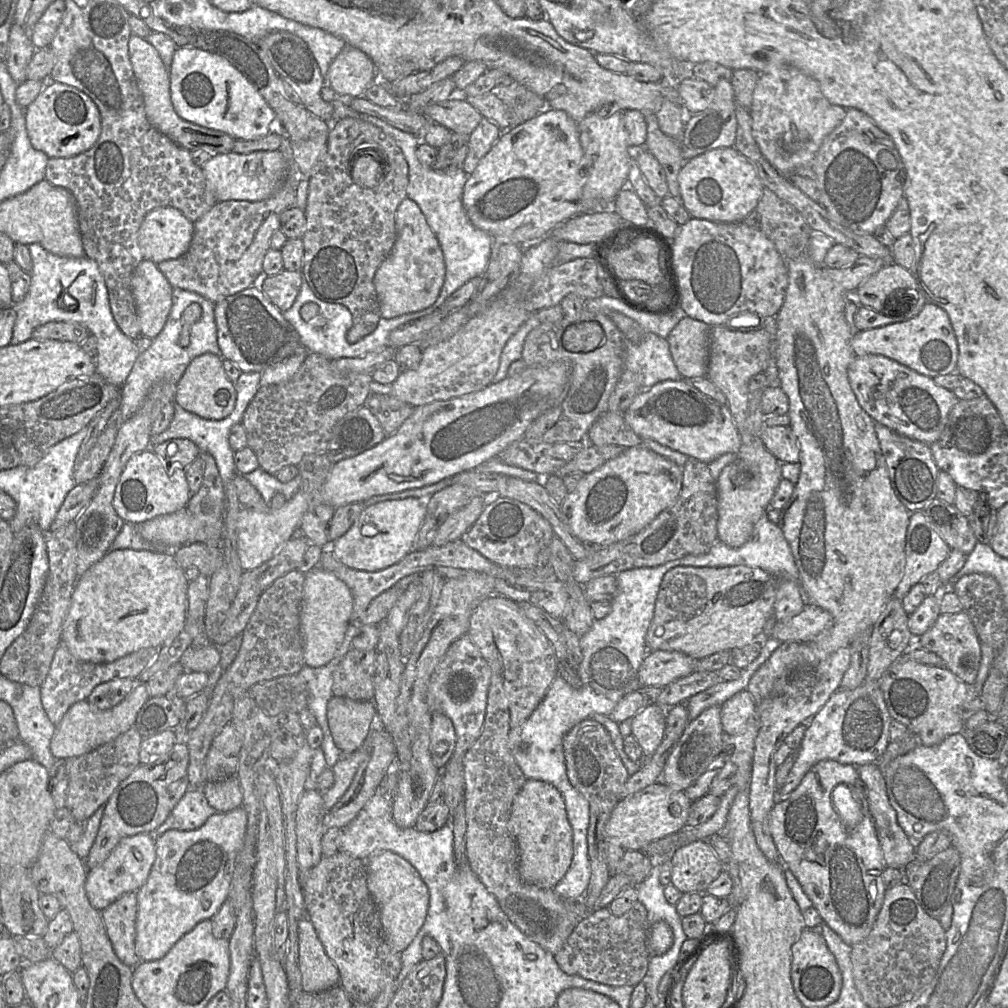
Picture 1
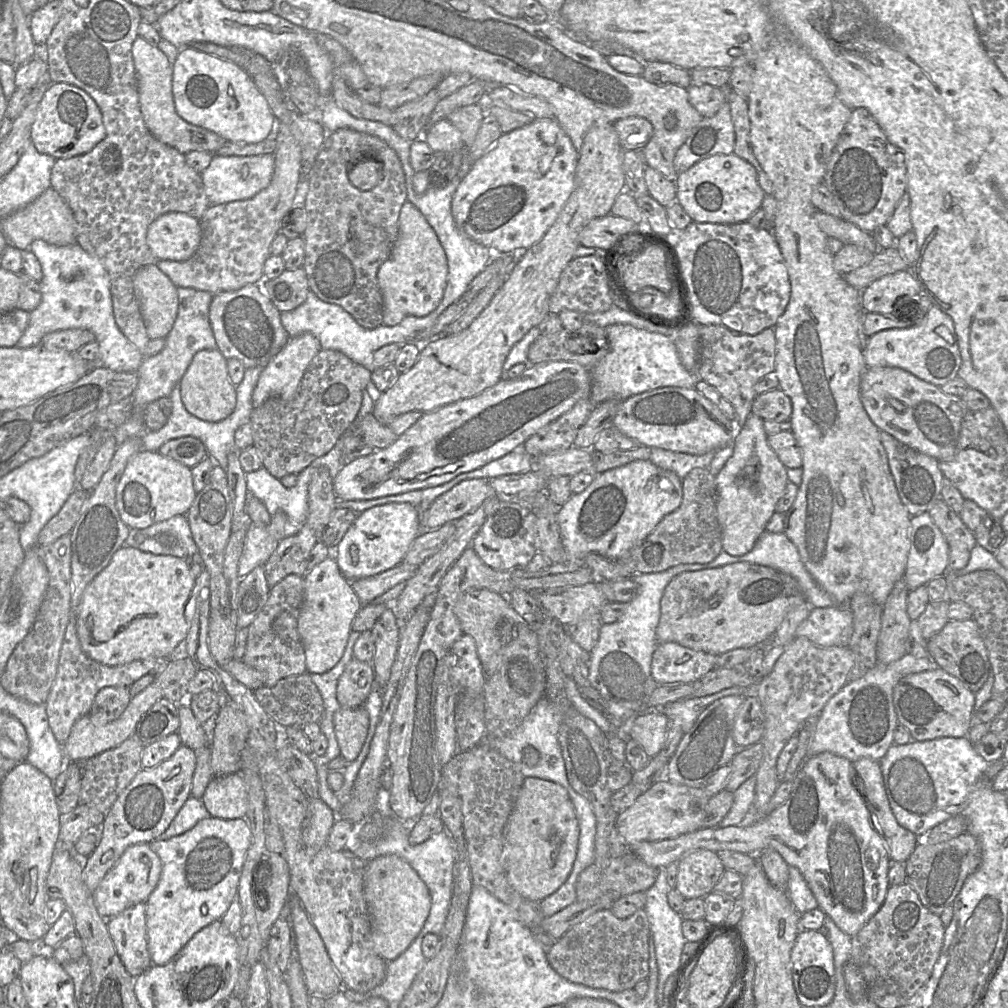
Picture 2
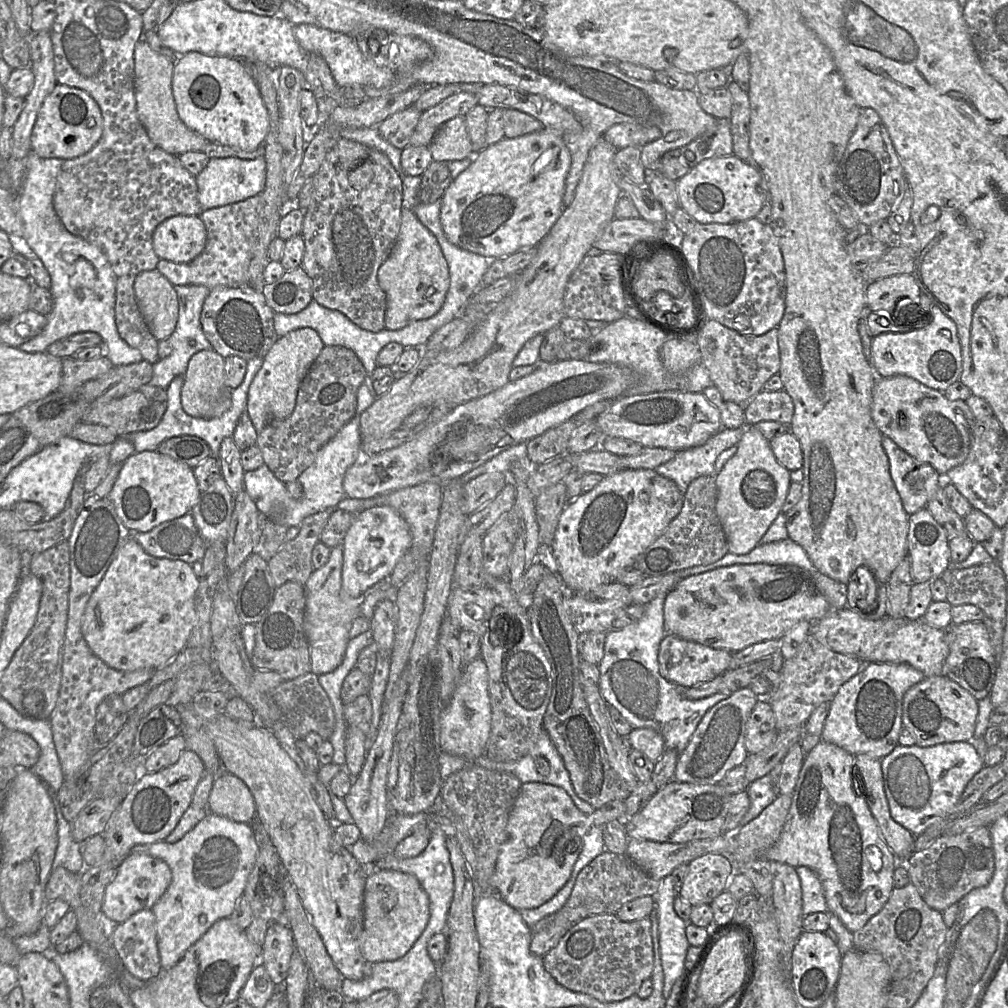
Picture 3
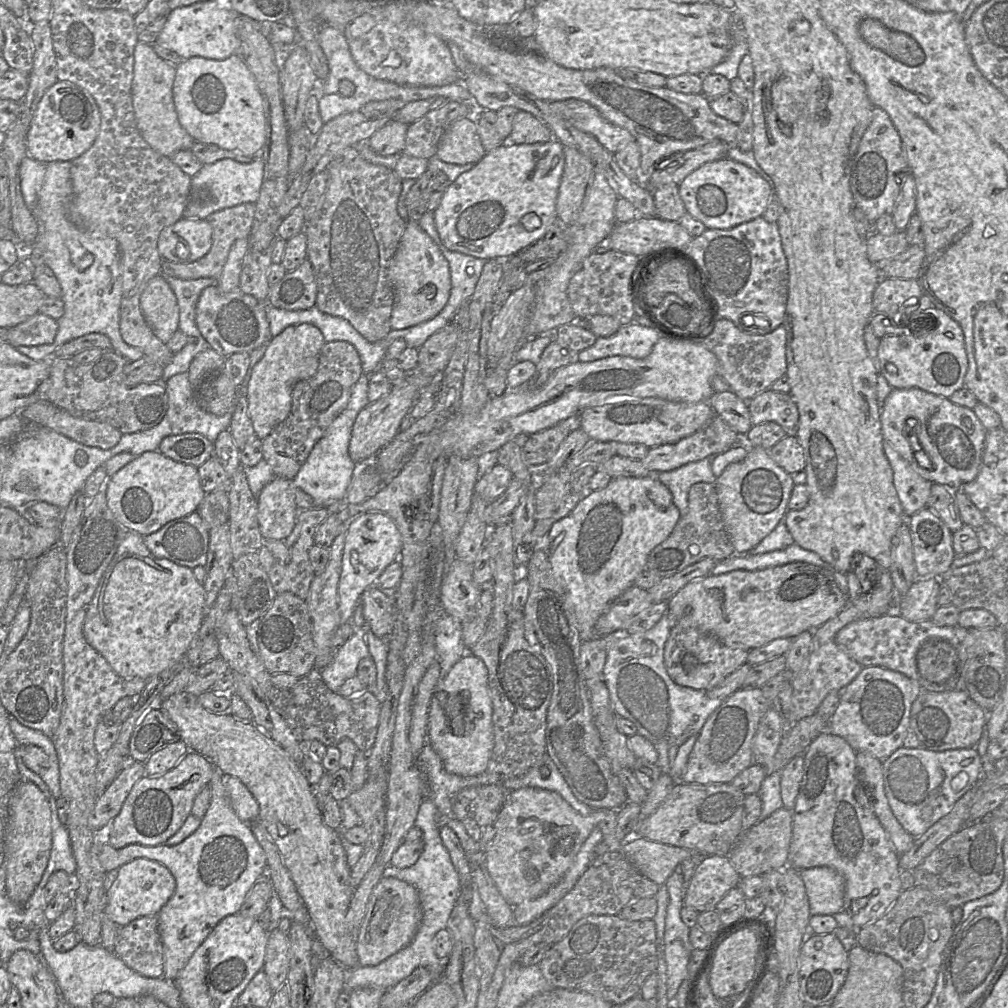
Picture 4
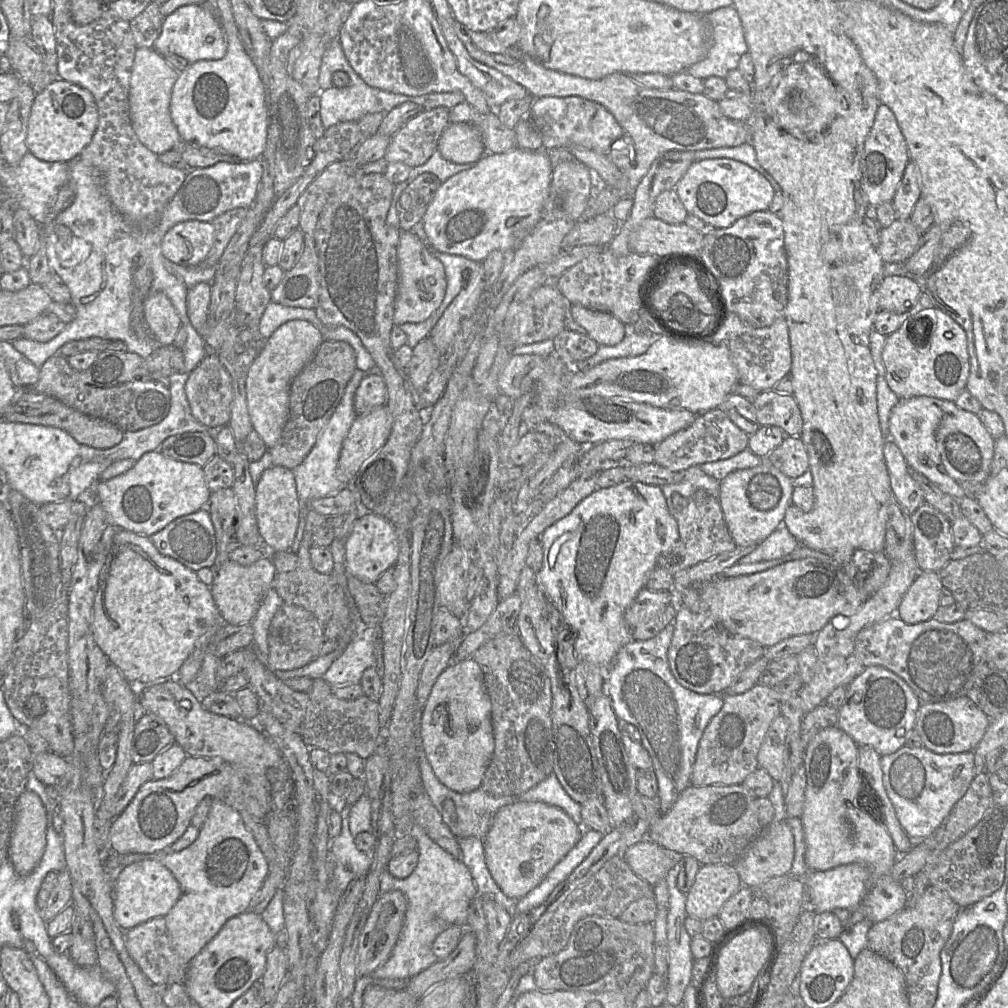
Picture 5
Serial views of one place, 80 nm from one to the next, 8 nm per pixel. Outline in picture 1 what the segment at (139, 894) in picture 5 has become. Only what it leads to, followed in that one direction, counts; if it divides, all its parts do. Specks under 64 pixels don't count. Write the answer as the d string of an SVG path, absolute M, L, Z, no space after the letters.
M148 833L124 837L98 867L87 869L85 892L92 907L101 912L129 892L136 892L146 882L156 858L155 839Z

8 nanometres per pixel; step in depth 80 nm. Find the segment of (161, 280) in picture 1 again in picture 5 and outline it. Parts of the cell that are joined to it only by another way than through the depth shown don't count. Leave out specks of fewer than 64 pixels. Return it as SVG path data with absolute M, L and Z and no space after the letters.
M150 292L143 301L143 312L147 329L158 345L172 345L181 322L170 299L163 292Z

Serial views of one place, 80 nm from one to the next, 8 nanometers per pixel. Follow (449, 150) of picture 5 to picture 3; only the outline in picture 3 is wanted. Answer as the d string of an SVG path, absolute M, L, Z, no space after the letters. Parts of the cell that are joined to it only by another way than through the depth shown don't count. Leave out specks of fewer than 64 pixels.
M456 116L444 123L429 148L434 161L456 161L473 157L465 116Z

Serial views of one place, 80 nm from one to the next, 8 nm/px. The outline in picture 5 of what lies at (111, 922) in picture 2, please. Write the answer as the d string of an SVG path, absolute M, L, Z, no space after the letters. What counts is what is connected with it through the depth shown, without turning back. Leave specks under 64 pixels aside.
M157 917L125 931L126 949L145 977L156 987L184 984L188 964L184 964L174 950L164 917Z

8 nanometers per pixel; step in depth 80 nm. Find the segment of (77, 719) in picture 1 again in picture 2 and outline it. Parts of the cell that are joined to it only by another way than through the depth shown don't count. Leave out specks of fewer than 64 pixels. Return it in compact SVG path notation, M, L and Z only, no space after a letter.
M153 683L139 694L131 697L122 715L104 726L95 726L89 715L81 717L72 727L67 741L62 746L65 759L67 761L85 761L88 758L119 746L130 736L136 734L136 725L142 715L162 698L163 694L160 687Z

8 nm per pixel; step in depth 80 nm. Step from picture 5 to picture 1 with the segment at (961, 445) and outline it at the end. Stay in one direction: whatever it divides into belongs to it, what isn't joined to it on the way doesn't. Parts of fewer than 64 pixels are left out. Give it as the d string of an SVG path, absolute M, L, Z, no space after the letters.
M882 355L855 356L848 367L848 380L862 409L877 423L898 434L930 445L942 434L948 415L958 399L951 390L935 384L930 377Z

